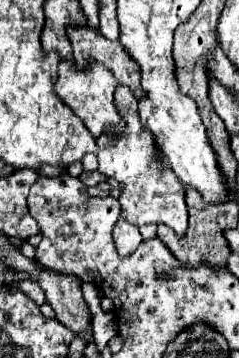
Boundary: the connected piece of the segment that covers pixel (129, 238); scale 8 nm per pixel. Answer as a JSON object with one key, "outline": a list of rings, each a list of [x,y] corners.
{"outline":[[[119,218],[113,228],[113,240],[119,256],[131,256],[143,242],[139,230],[135,226],[129,226],[129,222],[123,222],[123,218]]]}

